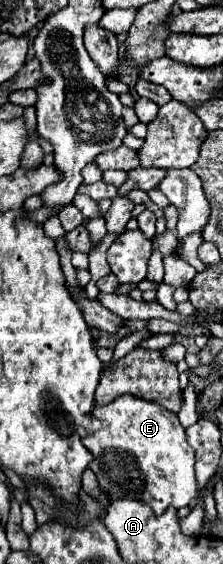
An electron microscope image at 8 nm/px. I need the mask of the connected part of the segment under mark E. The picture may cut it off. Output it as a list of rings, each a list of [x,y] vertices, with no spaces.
[[[121,396],[107,406],[95,406],[89,416],[101,422],[101,428],[97,432],[91,432],[83,438],[85,448],[93,454],[89,468],[97,474],[99,486],[105,488],[111,498],[129,498],[145,502],[159,516],[167,506],[183,508],[197,496],[195,452],[187,442],[185,428],[181,426],[177,414],[149,400],[137,400],[137,396]]]

